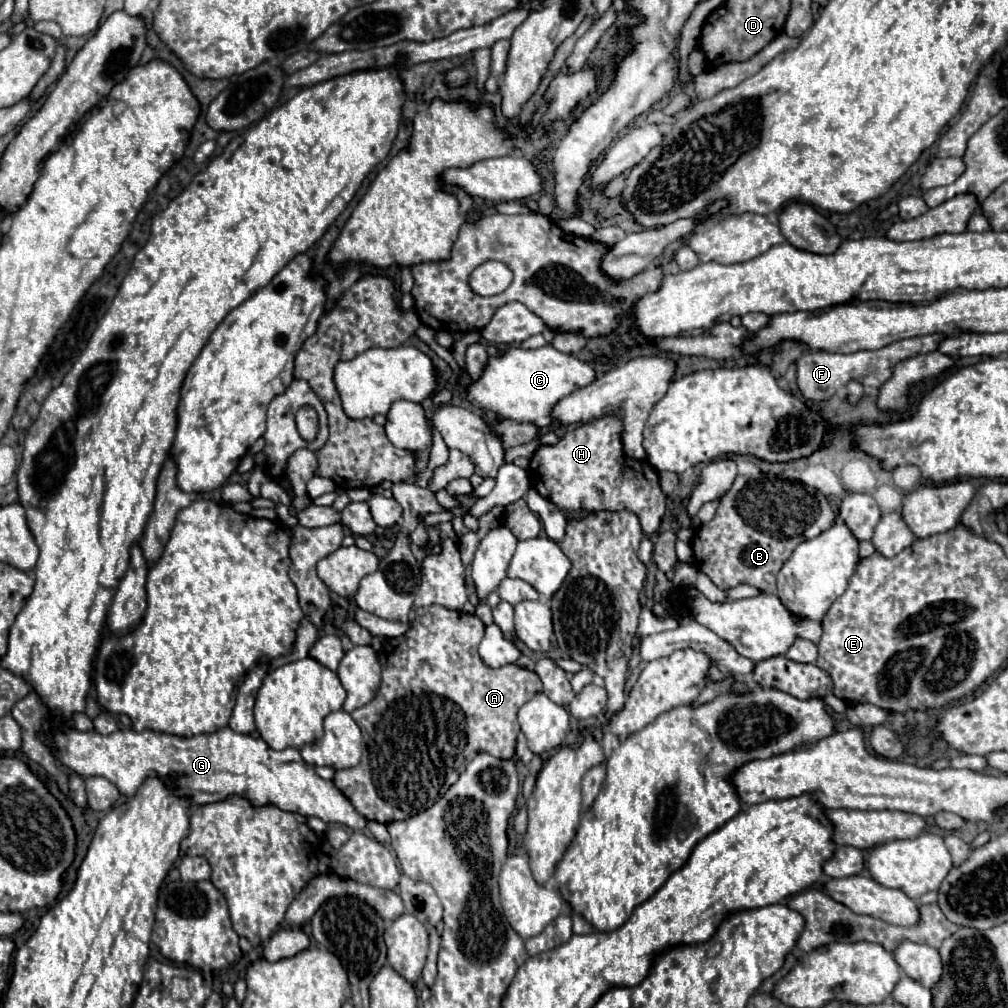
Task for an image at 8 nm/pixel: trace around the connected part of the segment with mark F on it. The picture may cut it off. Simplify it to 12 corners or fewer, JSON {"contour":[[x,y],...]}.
{"contour":[[927,334],[851,354],[811,352],[797,360],[807,400],[827,400],[849,380],[883,386],[893,366],[935,352]]}

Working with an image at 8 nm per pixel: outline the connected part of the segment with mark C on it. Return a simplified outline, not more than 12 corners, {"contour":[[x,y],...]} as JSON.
{"contour":[[551,344],[505,348],[467,388],[473,406],[559,428],[555,404],[595,380]]}

